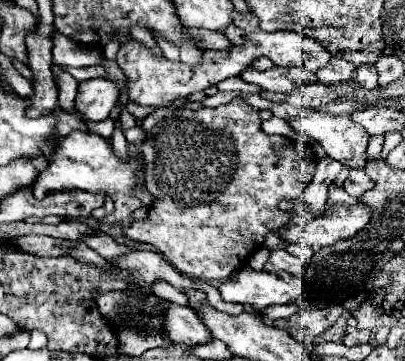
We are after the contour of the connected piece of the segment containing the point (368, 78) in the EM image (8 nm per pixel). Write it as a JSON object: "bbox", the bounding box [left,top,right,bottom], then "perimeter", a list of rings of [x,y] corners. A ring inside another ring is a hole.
{"bbox":[357,64,379,90],"perimeter":[[[361,64],[357,68],[357,82],[367,88],[367,90],[375,90],[379,84],[377,84],[377,72],[375,72],[375,66],[373,64]]]}

